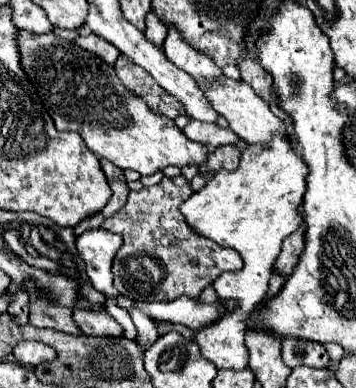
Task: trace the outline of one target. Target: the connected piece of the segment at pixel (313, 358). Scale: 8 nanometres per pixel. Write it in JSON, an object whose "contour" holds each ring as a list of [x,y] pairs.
{"contour":[[[286,338],[282,342],[282,360],[286,366],[312,366],[312,368],[326,368],[328,354],[320,342],[300,342],[300,338]]]}

